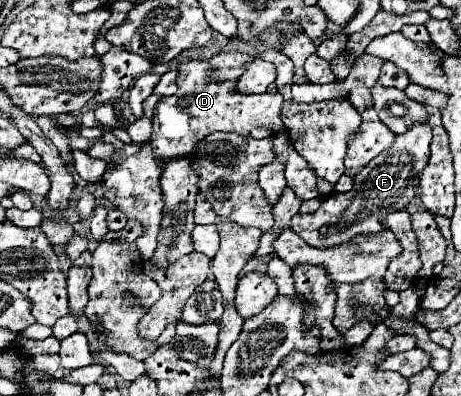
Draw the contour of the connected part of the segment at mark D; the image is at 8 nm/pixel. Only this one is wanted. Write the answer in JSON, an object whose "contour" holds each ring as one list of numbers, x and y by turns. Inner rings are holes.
{"contour":[[190,60,178,66,178,90,174,96,162,96,154,108,154,132,152,132,152,140,150,144,154,146,154,154,158,154,164,162,172,160,172,158,180,158,192,152,192,148,206,138,212,132,236,132,242,136,250,136,250,138,270,138,274,136,278,130,284,128,282,120,280,120,280,106,282,106,282,96,280,94,260,94,260,96,244,96,236,90,234,82,216,82,210,78,212,66,206,60]]}

